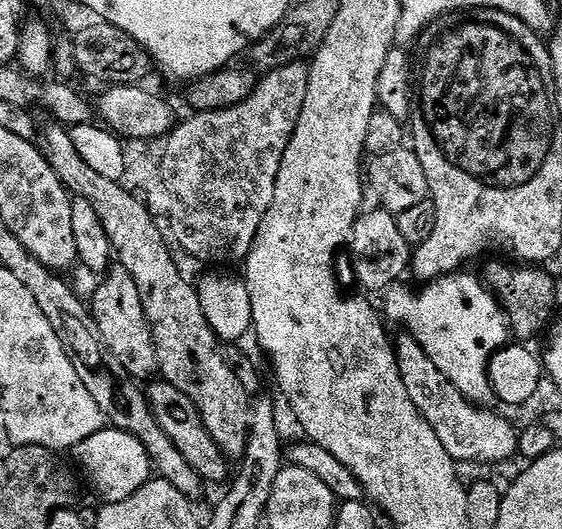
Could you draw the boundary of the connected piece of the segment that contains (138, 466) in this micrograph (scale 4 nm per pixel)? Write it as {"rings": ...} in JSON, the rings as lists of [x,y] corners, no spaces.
{"rings":[[[104,428],[74,447],[74,454],[79,461],[78,469],[87,473],[88,480],[95,485],[104,503],[120,502],[133,496],[133,492],[140,490],[153,477],[151,457],[145,452],[145,444],[124,430]]]}

